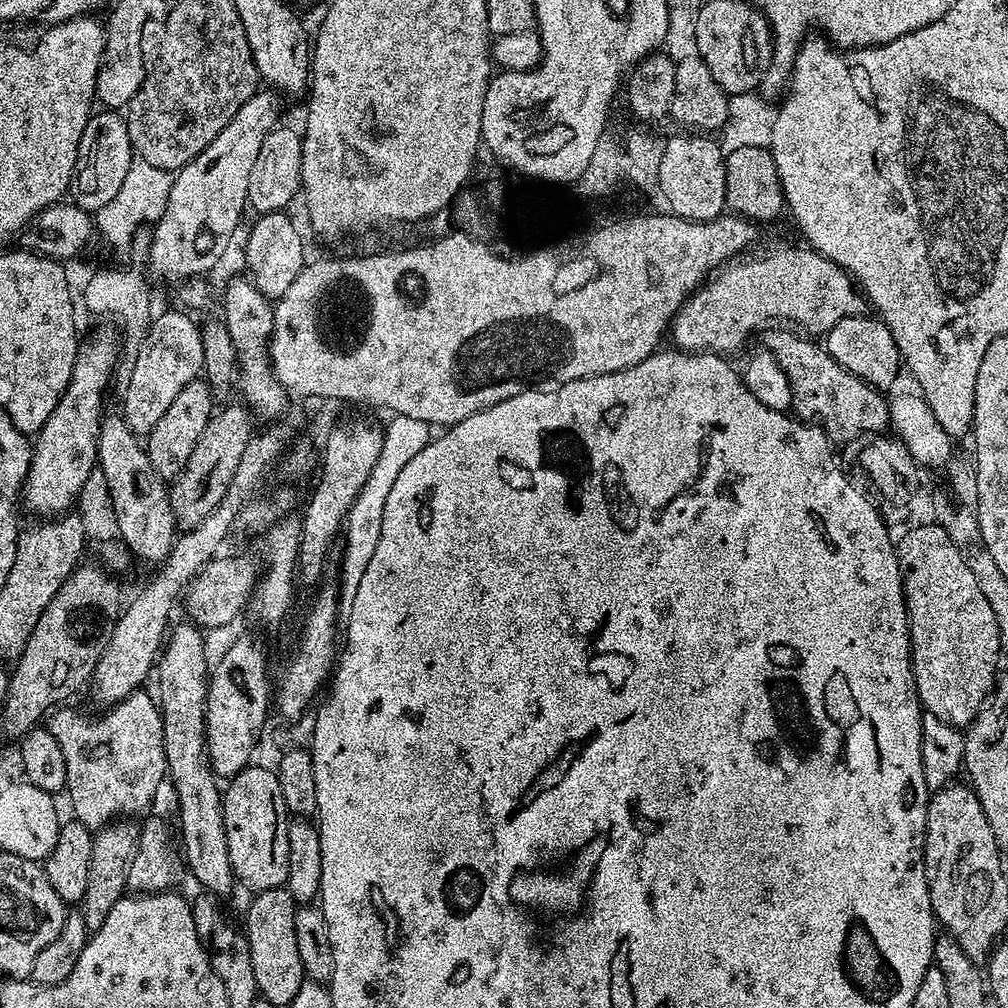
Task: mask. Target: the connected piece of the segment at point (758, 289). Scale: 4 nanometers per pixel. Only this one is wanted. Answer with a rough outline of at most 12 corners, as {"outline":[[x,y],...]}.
{"outline":[[810,246],[757,247],[685,299],[670,340],[729,354],[787,322],[826,334],[870,305]]}

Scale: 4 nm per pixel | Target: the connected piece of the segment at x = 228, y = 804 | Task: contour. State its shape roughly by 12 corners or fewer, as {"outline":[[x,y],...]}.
{"outline":[[243,768],[223,789],[232,875],[283,888],[288,822],[275,771]]}

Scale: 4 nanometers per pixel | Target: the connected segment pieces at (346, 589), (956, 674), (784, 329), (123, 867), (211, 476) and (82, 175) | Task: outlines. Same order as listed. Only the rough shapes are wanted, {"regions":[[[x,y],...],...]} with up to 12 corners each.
{"regions":[[[393,415],[344,523],[340,612],[352,609],[399,471],[431,425]],[[940,524],[895,545],[923,711],[967,729],[994,610]],[[788,326],[763,347],[792,408],[829,438],[880,434],[888,400]],[[117,818],[92,837],[80,911],[97,932],[125,895],[140,824]],[[243,403],[213,414],[168,501],[177,529],[226,494],[253,421]],[[119,111],[89,116],[71,203],[94,214],[118,194],[134,153]]]}

